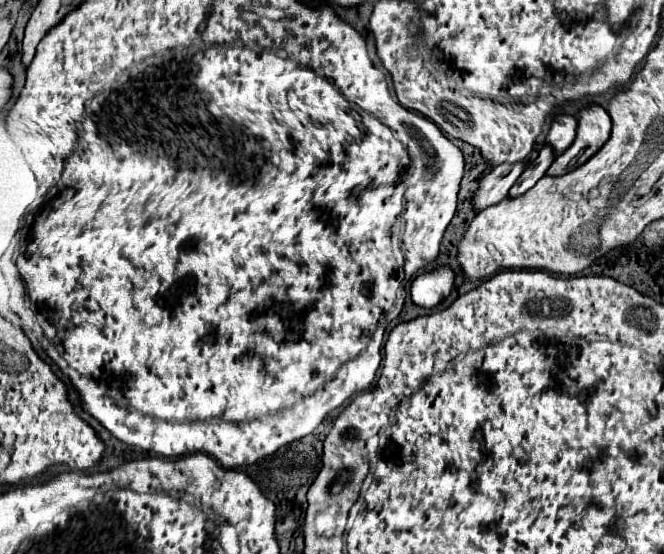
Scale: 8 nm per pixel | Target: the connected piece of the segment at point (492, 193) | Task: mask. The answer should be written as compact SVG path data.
M526 161L502 163L496 171L480 179L480 189L474 193L474 209L482 211L490 205L500 203L508 195L508 191L516 185L524 169L526 169Z

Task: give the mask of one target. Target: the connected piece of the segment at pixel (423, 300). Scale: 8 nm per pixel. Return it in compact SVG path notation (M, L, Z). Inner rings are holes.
M440 265L434 271L420 273L410 287L412 301L426 309L436 307L454 289L454 279L456 279L456 273L450 265Z

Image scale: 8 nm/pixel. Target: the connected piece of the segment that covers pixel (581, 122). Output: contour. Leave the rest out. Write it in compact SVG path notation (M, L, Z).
M588 105L578 111L578 129L574 143L556 157L556 165L548 169L548 175L564 175L592 157L600 145L604 145L610 133L610 115L602 105Z

